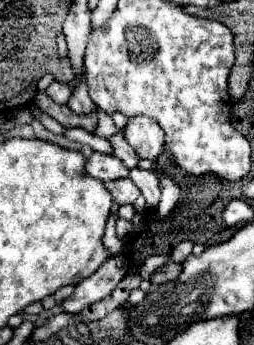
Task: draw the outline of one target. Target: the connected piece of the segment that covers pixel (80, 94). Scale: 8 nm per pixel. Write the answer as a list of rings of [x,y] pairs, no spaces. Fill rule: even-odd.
[[[83,78],[83,84],[77,88],[77,92],[73,92],[67,106],[69,106],[69,110],[73,110],[79,116],[83,116],[83,114],[89,116],[95,110],[95,104],[89,100],[89,94],[87,94],[87,88],[85,88],[85,78]],[[83,108],[85,108],[85,112],[83,112]]]

